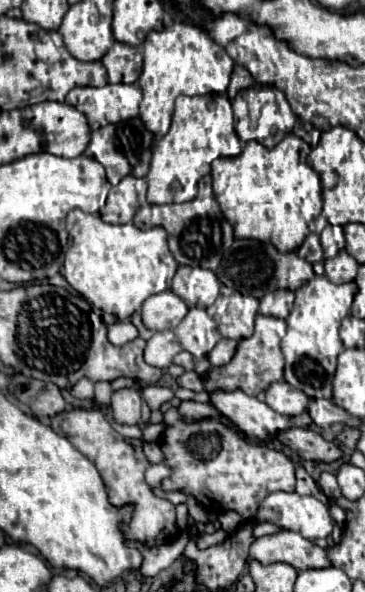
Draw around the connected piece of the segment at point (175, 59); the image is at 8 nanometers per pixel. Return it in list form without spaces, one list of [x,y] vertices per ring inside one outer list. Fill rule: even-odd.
[[[174,22],[168,28],[150,32],[142,44],[142,52],[144,70],[138,78],[138,86],[144,92],[144,100],[140,102],[140,118],[156,140],[160,140],[170,128],[176,96],[198,96],[210,92],[222,94],[228,88],[234,66],[232,58],[202,28],[194,24]]]

